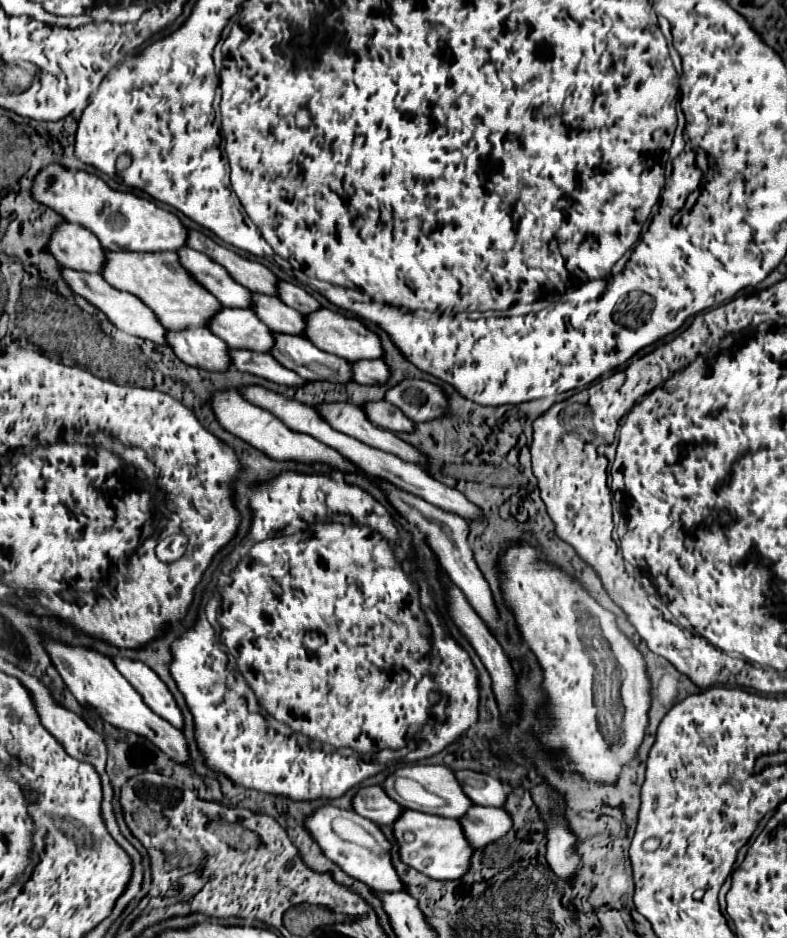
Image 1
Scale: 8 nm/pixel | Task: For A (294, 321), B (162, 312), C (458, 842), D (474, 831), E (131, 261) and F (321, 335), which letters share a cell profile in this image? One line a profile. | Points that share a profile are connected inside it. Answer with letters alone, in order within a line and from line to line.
A
B E
C
D
F

